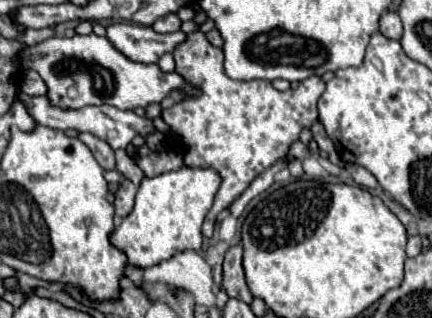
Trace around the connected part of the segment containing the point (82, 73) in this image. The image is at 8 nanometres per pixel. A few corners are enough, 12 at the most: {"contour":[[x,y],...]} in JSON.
{"contour":[[52,36],[22,50],[50,102],[136,110],[198,88],[138,64],[106,36]]}

